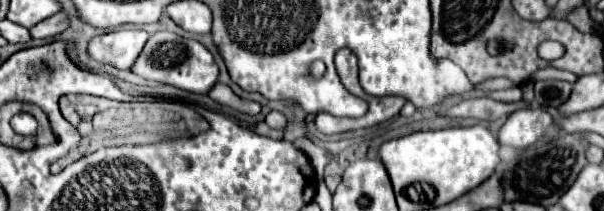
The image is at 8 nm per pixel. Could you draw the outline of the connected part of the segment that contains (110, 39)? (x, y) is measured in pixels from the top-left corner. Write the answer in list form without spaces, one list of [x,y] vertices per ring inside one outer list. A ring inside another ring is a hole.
[[[143,29],[109,31],[91,39],[89,55],[99,63],[107,63],[117,69],[131,69],[147,39],[149,33]]]

